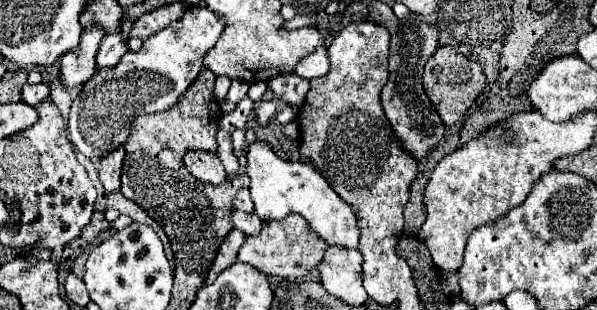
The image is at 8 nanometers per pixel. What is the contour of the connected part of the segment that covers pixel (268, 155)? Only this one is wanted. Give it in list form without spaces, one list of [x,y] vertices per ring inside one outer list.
[[[254,141],[250,143],[246,173],[250,175],[254,211],[262,221],[281,220],[288,213],[300,213],[312,225],[312,231],[316,231],[328,246],[358,247],[360,230],[356,227],[358,217],[354,209],[334,193],[314,165],[304,161],[284,161],[274,153],[270,143]]]

